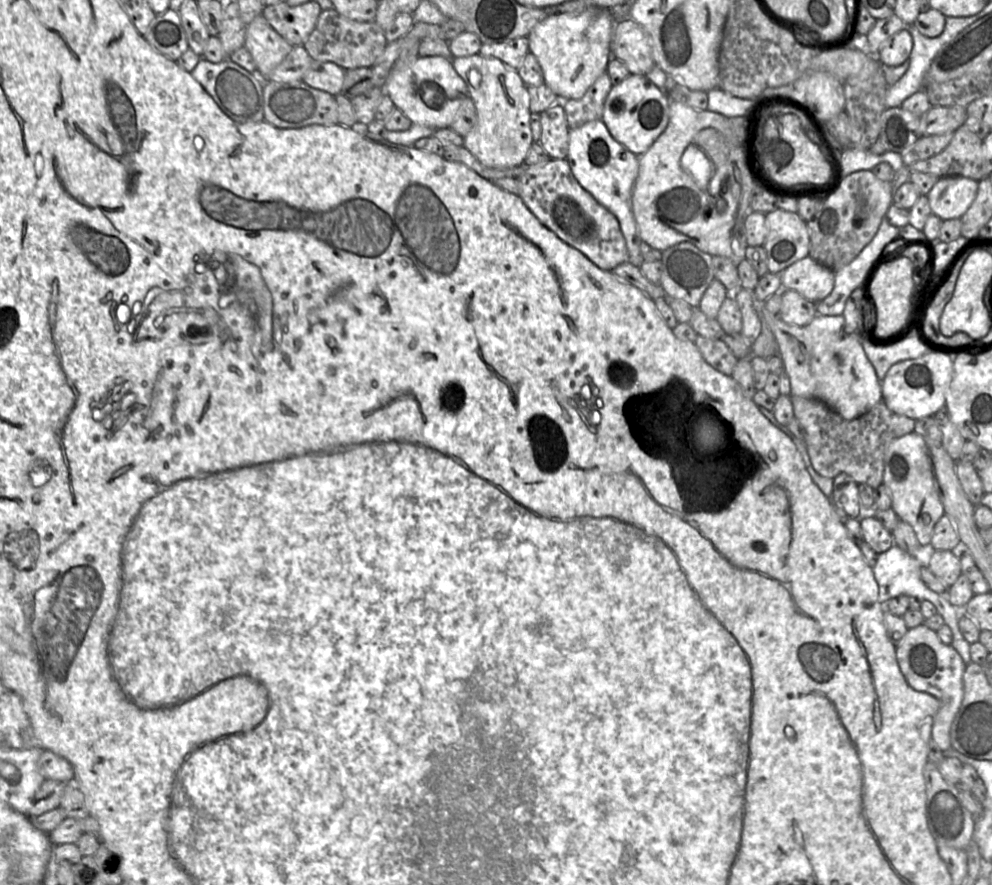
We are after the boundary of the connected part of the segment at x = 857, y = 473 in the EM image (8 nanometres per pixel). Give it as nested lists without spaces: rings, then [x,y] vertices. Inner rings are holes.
[[[791,397],[794,418],[804,429],[804,441],[808,455],[815,471],[824,477],[834,479],[840,474],[846,474],[858,484],[866,484],[877,488],[883,483],[884,456],[888,445],[895,439],[914,432],[915,420],[889,410],[881,401],[869,412],[854,420],[846,420],[824,402],[804,397]]]

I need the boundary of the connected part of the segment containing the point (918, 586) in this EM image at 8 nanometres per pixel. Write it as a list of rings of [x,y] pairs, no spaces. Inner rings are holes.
[[[894,545],[887,551],[878,554],[876,564],[873,567],[873,573],[879,587],[879,601],[881,603],[886,603],[894,597],[906,595],[933,603],[938,614],[943,617],[945,625],[948,625],[952,631],[953,639],[951,646],[958,652],[963,662],[968,665],[971,663],[970,644],[965,640],[958,626],[960,610],[949,602],[946,595],[940,595],[933,592],[921,579],[921,568],[928,565],[928,561],[934,551],[935,550],[931,545],[921,545],[918,549],[917,556],[913,557],[898,546]]]

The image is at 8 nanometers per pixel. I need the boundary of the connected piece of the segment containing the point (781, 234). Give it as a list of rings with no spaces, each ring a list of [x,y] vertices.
[[[775,209],[765,214],[767,236],[764,249],[769,273],[781,273],[793,263],[809,256],[807,222],[797,212]]]

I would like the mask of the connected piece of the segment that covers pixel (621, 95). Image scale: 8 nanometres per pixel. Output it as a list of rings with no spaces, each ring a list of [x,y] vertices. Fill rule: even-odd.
[[[629,75],[612,86],[601,119],[612,137],[636,156],[643,155],[669,122],[669,97],[645,75]]]

